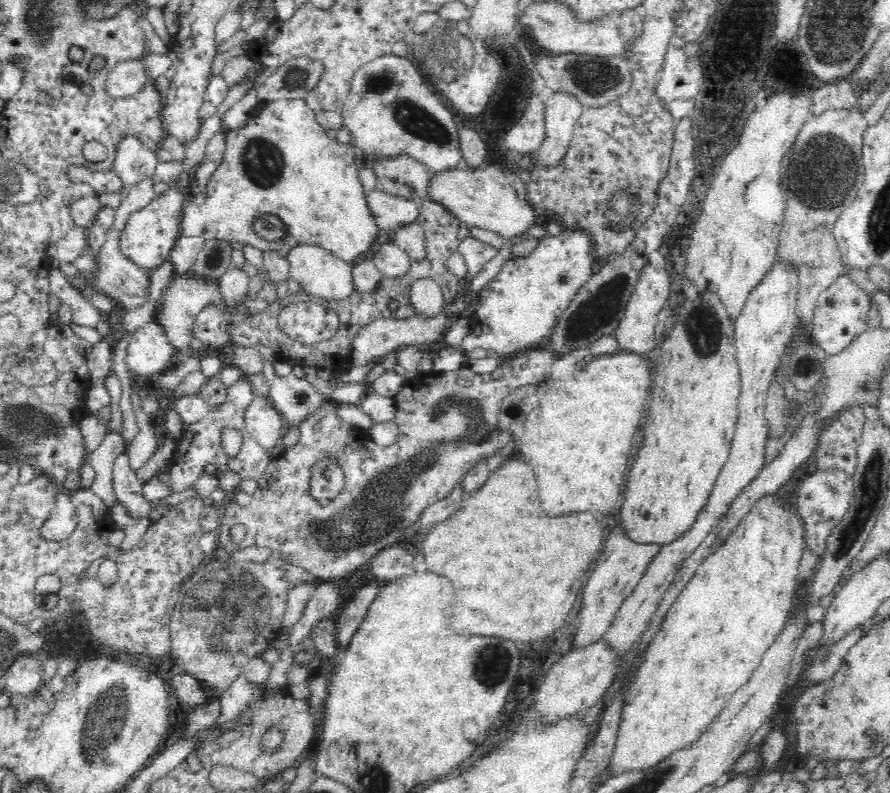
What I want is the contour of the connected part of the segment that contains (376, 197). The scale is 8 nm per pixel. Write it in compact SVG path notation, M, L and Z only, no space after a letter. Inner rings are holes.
M380 188L365 192L366 207L379 229L395 229L416 221L419 214L417 201L393 195Z

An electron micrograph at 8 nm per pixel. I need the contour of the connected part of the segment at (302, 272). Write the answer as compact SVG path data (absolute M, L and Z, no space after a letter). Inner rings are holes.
M298 243L287 252L285 258L289 264L289 276L313 299L337 305L338 300L344 300L354 290L352 264L340 260L334 253L317 244Z

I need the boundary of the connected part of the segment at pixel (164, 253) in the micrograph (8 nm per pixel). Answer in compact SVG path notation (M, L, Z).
M189 177L170 184L167 191L156 195L145 208L132 210L128 223L121 230L118 245L119 251L136 266L154 271L161 264L170 261L169 254L180 235L184 208L194 191Z

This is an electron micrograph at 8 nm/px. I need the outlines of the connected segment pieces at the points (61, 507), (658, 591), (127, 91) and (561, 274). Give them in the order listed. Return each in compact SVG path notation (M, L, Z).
M60 491L57 494L56 502L53 507L49 510L47 519L42 521L42 526L39 528L39 535L48 539L49 541L61 541L64 540L75 528L78 526L78 517L76 505L72 503L72 492Z
M788 257L773 258L769 269L760 282L753 286L745 300L744 306L734 318L734 346L736 358L740 367L741 394L737 405L737 421L730 443L729 455L723 464L720 474L717 474L712 488L709 490L704 506L697 512L689 527L672 542L660 550L660 553L650 562L646 573L637 586L620 606L609 630L603 635L608 645L624 657L634 649L641 634L646 630L664 592L670 588L672 580L680 573L682 565L704 539L714 530L714 526L722 520L730 510L732 502L740 496L740 492L750 486L752 480L762 472L766 462L767 420L764 410L774 372L785 351L796 324L796 302L798 302L799 274L796 265Z
M142 58L122 60L109 72L107 92L114 99L124 99L140 92L149 80Z
M562 230L558 236L548 235L538 240L536 248L525 257L513 257L502 266L499 273L482 290L480 300L472 316L468 334L460 344L460 349L473 350L483 348L496 351L501 359L514 352L522 351L532 344L538 344L546 338L563 310L574 298L576 291L590 278L594 256L589 253L593 244L589 235L578 231Z

